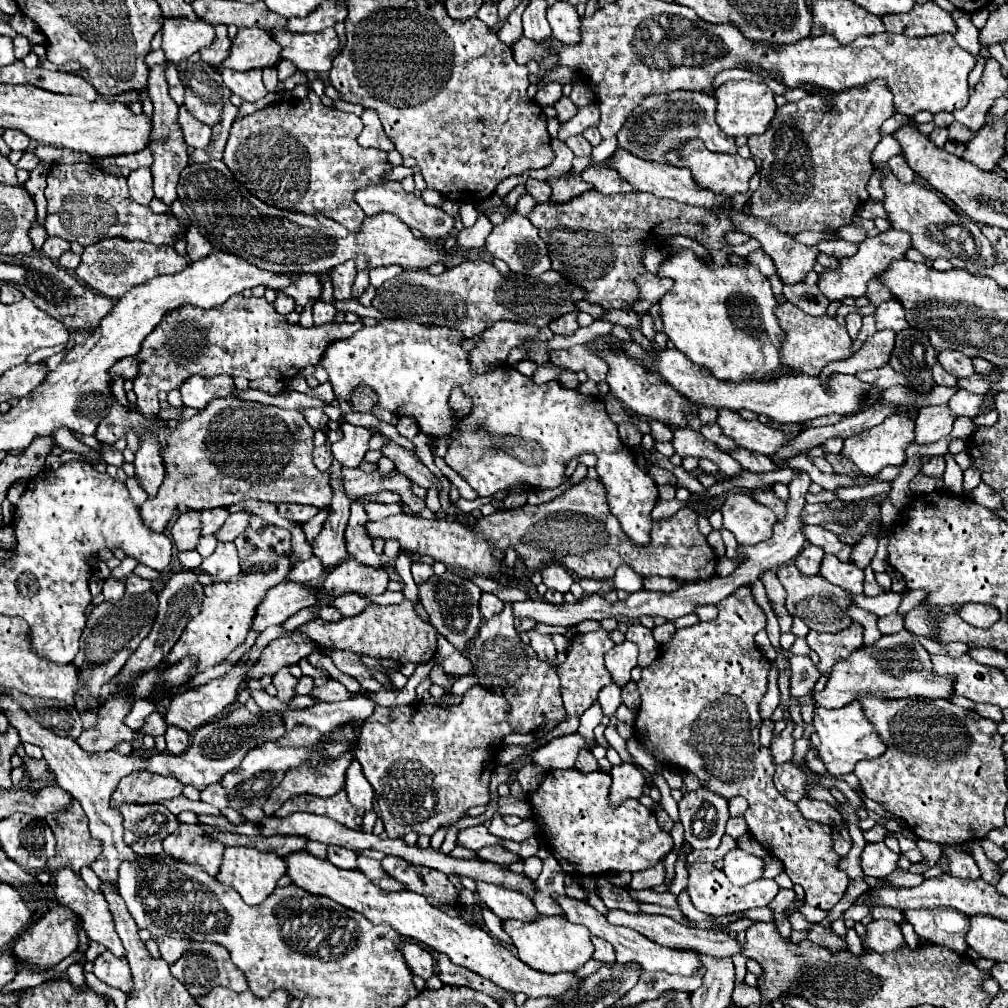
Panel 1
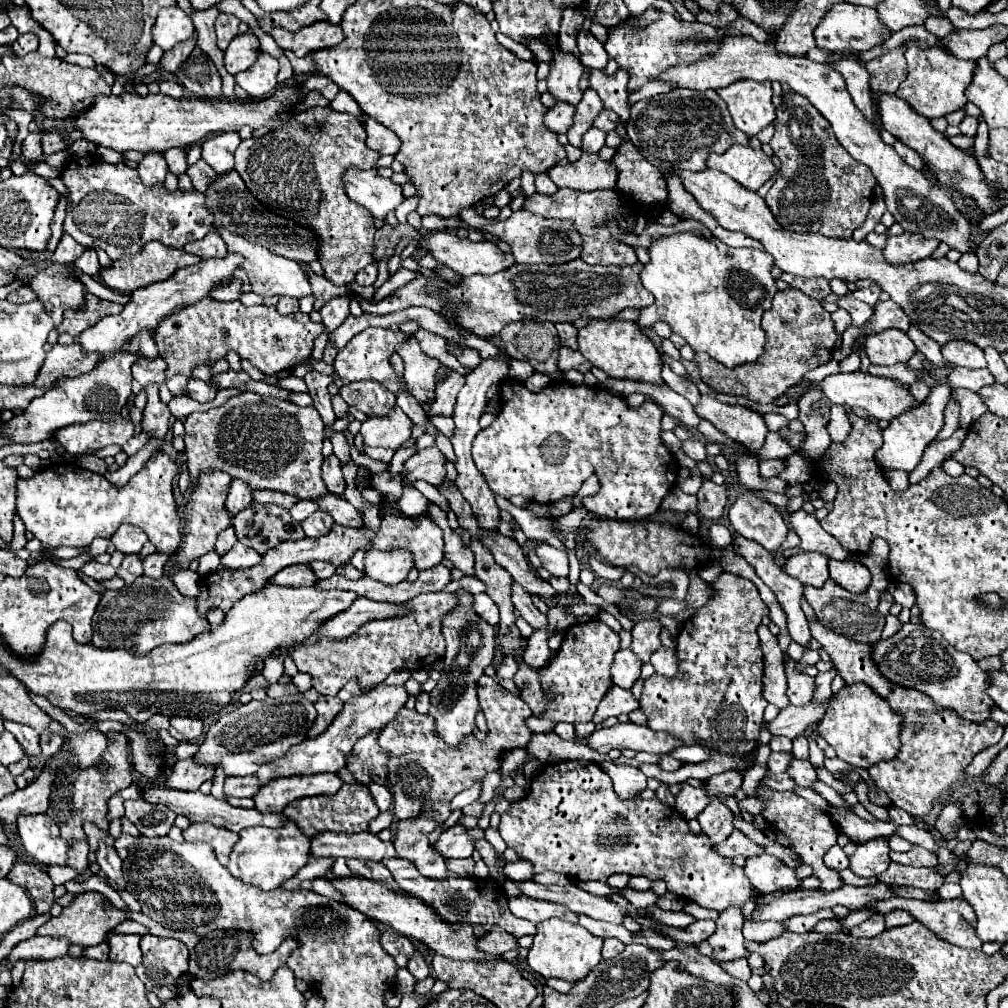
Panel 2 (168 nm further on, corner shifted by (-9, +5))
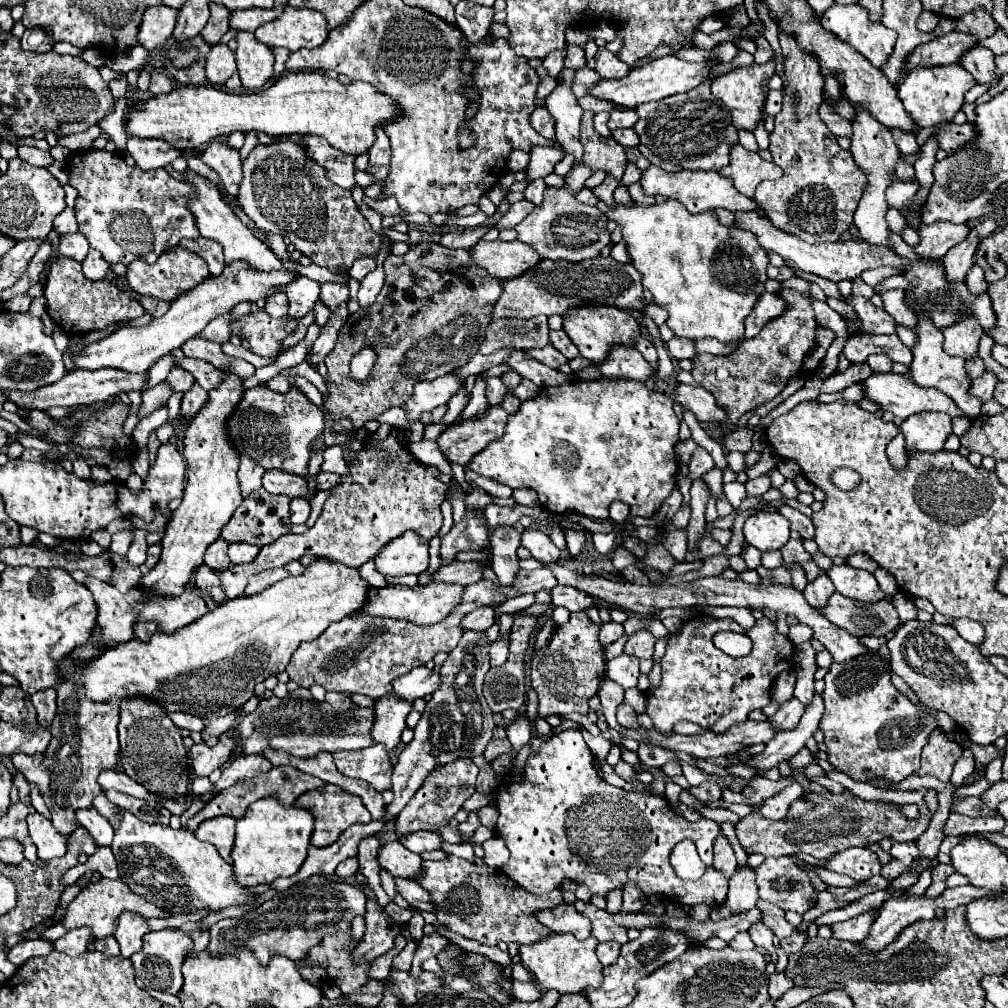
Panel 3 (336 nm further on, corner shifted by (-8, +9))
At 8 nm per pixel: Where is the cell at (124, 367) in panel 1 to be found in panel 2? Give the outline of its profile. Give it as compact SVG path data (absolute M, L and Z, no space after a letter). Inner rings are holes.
M159 356L155 360L137 360L133 364L133 378L145 388L147 384L165 384L165 360Z

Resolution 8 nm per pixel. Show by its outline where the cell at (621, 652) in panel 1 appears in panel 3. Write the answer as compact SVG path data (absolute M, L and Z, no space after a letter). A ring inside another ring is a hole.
M620 654L606 662L606 676L618 682L622 688L634 688L638 682L638 674L638 658L632 658L628 654Z

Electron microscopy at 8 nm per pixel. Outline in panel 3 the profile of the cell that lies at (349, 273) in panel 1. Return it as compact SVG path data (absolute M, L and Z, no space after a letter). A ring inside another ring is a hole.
M302 134L280 136L272 144L260 144L256 150L268 150L264 154L276 150L286 152L284 158L278 154L274 158L266 156L264 160L260 160L262 156L250 154L242 162L244 178L238 190L238 202L258 228L288 236L296 250L304 252L304 256L314 264L326 266L334 274L350 270L358 258L378 256L382 248L380 234L376 234L360 214L352 192L340 190L340 186L332 184L326 170L308 158Z

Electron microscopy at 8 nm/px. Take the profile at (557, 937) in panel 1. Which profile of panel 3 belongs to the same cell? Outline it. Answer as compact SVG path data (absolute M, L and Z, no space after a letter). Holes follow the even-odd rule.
M552 932L538 942L520 946L518 952L522 956L522 964L526 966L526 970L532 972L532 976L544 990L558 990L560 994L570 994L570 992L582 992L588 986L592 988L600 986L602 964L596 956L596 946L598 946L598 940L594 936L580 942L572 938L572 934Z

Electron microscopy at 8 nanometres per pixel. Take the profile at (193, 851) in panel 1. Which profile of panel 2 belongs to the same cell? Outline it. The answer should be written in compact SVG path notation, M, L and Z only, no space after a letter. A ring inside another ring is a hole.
M191 824L187 830L183 830L183 838L187 842L207 842L215 848L215 854L217 854L217 860L227 866L229 862L229 854L235 846L235 842L239 840L239 836L231 830L225 830L225 828L217 828L213 824Z

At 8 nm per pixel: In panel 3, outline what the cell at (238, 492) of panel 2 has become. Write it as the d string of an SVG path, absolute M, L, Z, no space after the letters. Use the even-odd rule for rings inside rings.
M240 458L240 470L238 470L238 482L240 482L240 490L242 490L242 498L246 498L250 492L254 492L256 488L260 488L260 480L262 480L262 474L266 470L252 462L250 458Z

